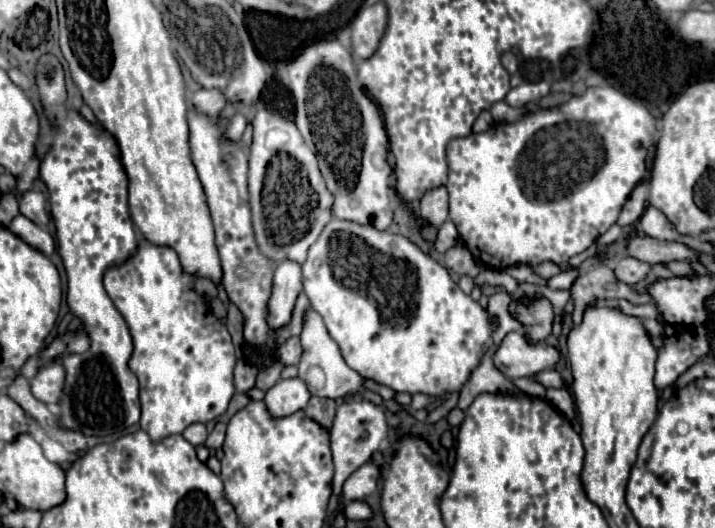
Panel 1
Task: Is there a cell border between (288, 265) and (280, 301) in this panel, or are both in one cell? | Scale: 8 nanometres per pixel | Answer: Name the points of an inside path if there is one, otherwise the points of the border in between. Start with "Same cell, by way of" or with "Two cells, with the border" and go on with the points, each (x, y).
Same cell, by way of (283, 283)

